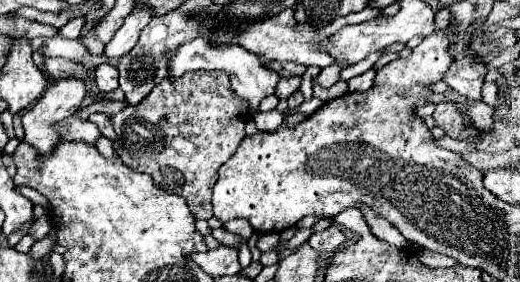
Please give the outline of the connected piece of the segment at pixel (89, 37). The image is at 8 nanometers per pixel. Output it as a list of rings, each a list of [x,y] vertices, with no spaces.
[[[97,19],[97,21],[93,21],[93,27],[87,31],[87,35],[81,39],[83,43],[85,43],[85,47],[91,51],[91,53],[95,53],[95,55],[99,55],[99,53],[103,53],[103,43],[101,41],[97,41],[95,39],[95,35],[93,35],[93,31],[95,31],[95,27],[97,27],[97,23],[99,23],[101,19]]]

